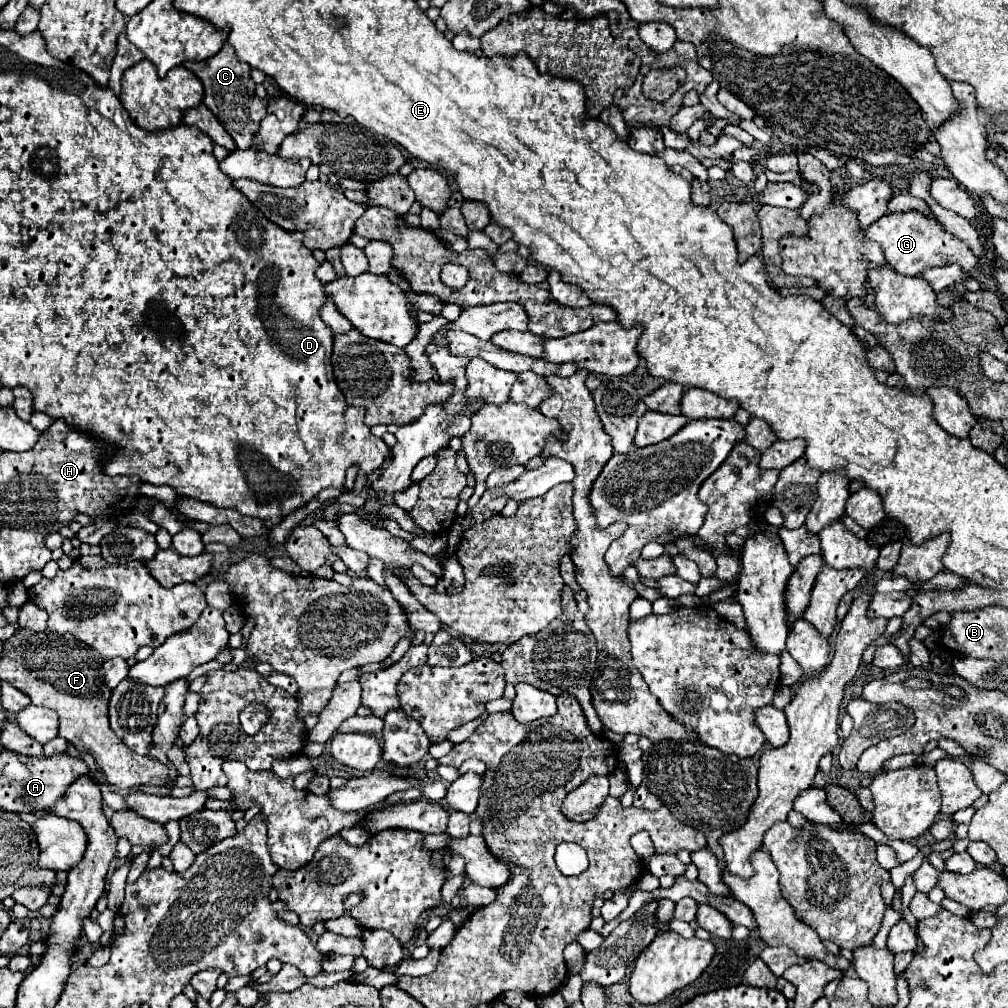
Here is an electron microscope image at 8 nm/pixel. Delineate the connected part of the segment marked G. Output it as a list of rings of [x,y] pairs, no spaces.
[[[917,210],[887,214],[869,226],[865,230],[865,236],[867,240],[883,246],[887,264],[891,264],[895,272],[903,276],[917,276],[927,268],[937,268],[947,264],[959,264],[965,272],[971,272],[977,264],[977,256],[973,254],[973,250],[969,250],[969,246],[965,246],[965,242],[949,234],[937,218],[925,216],[923,212]]]

